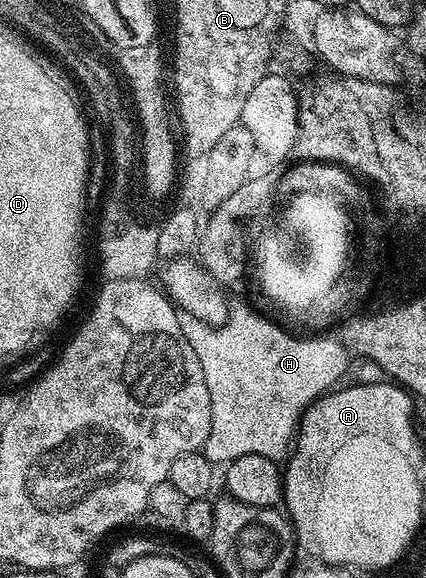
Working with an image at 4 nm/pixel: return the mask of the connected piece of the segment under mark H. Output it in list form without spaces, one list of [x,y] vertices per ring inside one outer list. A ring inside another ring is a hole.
[[[234,305],[224,326],[208,326],[190,314],[180,315],[185,338],[195,356],[199,356],[203,380],[207,380],[207,392],[211,392],[211,432],[205,441],[203,453],[214,464],[228,464],[248,454],[274,460],[284,459],[294,445],[305,410],[326,392],[332,391],[340,378],[346,377],[351,354],[344,341],[336,337],[309,336],[304,342],[301,338],[292,338],[284,325],[262,314],[256,314],[245,306]]]

